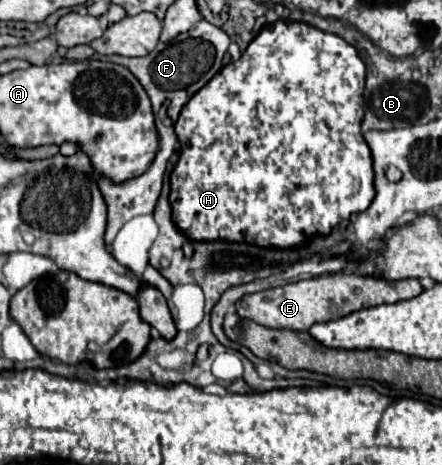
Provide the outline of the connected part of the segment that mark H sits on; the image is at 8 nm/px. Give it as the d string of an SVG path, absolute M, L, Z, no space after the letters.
M276 21L262 29L248 49L242 53L238 61L230 61L202 91L198 91L190 103L182 109L182 115L176 121L176 135L180 139L180 161L176 163L170 177L170 205L172 219L184 231L184 235L192 241L246 241L260 247L296 247L306 241L306 233L310 229L310 237L314 233L330 233L342 219L348 219L352 213L364 211L374 199L374 171L372 171L372 155L360 133L360 123L364 119L364 81L366 69L358 51L346 43L342 37L334 33L320 31L302 21Z

